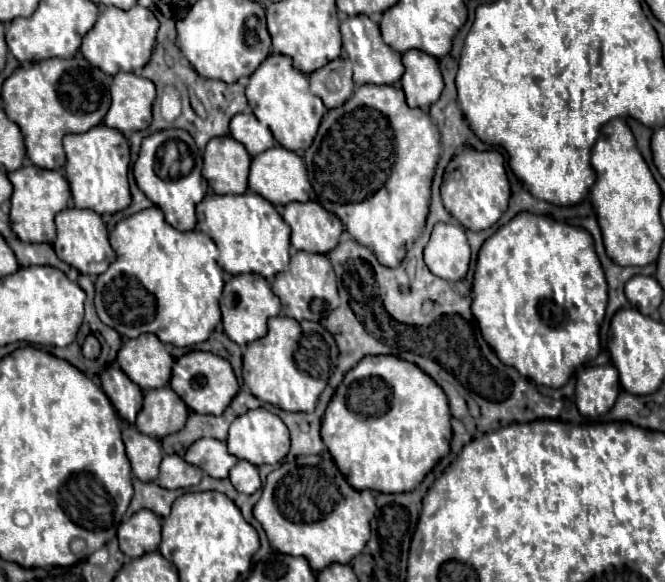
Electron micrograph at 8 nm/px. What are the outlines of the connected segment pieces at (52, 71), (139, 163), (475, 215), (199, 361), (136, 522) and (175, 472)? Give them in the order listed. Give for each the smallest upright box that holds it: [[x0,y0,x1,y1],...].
[[2,56,112,170],[132,128,208,230],[440,148,510,230],[170,350,238,414],[118,510,160,558],[156,454,202,490]]

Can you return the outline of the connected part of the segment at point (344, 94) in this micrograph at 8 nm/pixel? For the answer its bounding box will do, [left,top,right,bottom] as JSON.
[308,58,354,108]

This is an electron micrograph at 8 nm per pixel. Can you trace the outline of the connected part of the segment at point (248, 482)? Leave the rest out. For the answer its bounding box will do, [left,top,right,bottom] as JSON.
[230,460,262,494]

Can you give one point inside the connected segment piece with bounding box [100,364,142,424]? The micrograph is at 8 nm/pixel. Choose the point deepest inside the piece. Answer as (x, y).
(127, 399)

